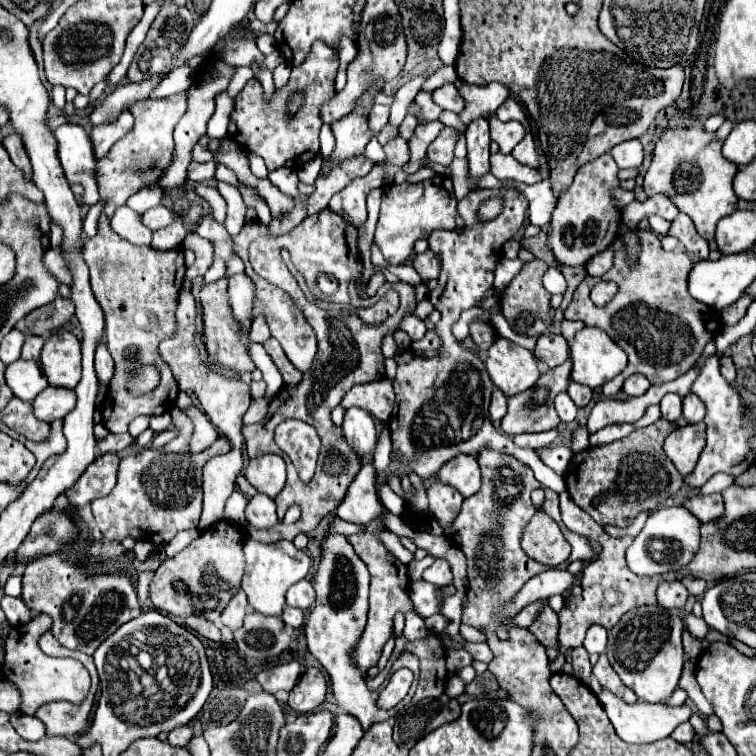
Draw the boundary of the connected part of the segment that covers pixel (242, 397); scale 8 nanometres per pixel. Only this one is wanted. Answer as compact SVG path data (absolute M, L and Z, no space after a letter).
M181 290L179 294L179 302L177 302L177 332L173 338L167 338L159 344L159 352L161 358L169 364L169 368L173 370L173 376L179 384L179 390L193 390L195 396L201 402L201 408L205 410L205 414L209 416L209 420L213 422L213 426L229 438L229 442L233 446L243 446L243 436L241 436L241 418L249 408L251 396L249 396L249 386L241 380L227 380L225 376L217 374L217 372L209 372L207 364L203 360L199 360L197 356L197 348L195 348L195 300L193 294L189 290Z

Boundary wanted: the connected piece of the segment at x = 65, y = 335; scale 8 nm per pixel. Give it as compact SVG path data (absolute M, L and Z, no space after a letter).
M57 330L41 350L41 366L51 386L75 388L81 378L81 344L69 330Z

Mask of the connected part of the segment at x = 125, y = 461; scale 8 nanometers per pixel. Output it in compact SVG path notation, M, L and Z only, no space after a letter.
M183 422L179 434L161 450L143 450L121 458L117 486L109 496L91 502L95 522L105 540L121 542L127 536L135 540L149 540L155 544L167 544L177 532L199 526L203 492L201 492L201 468L217 454L227 454L231 444L227 438L219 438L211 448L201 454L189 452L191 422Z

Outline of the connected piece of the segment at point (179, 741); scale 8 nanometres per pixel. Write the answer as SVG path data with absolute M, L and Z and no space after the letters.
M177 726L177 728L173 728L173 730L169 732L169 744L183 748L183 746L189 744L191 736L193 736L193 732L191 732L189 726Z

